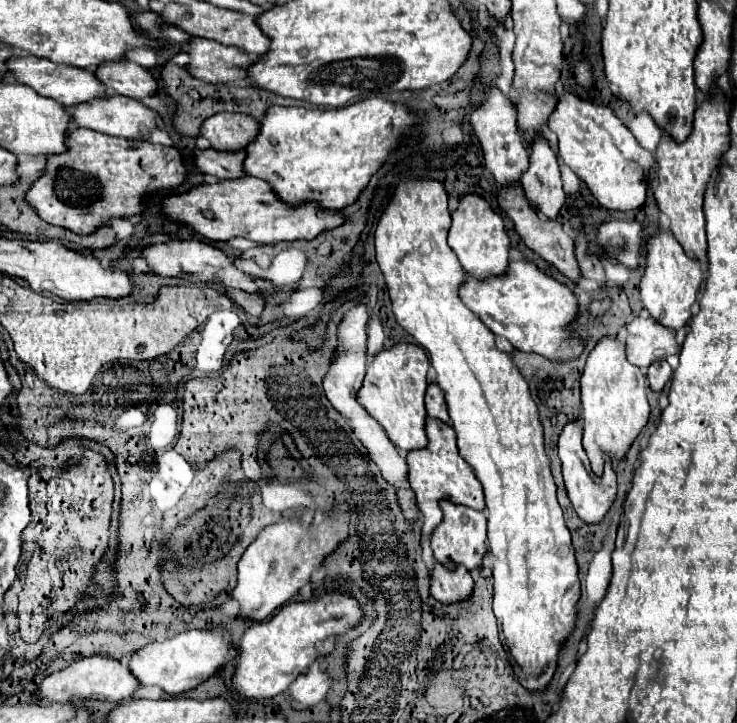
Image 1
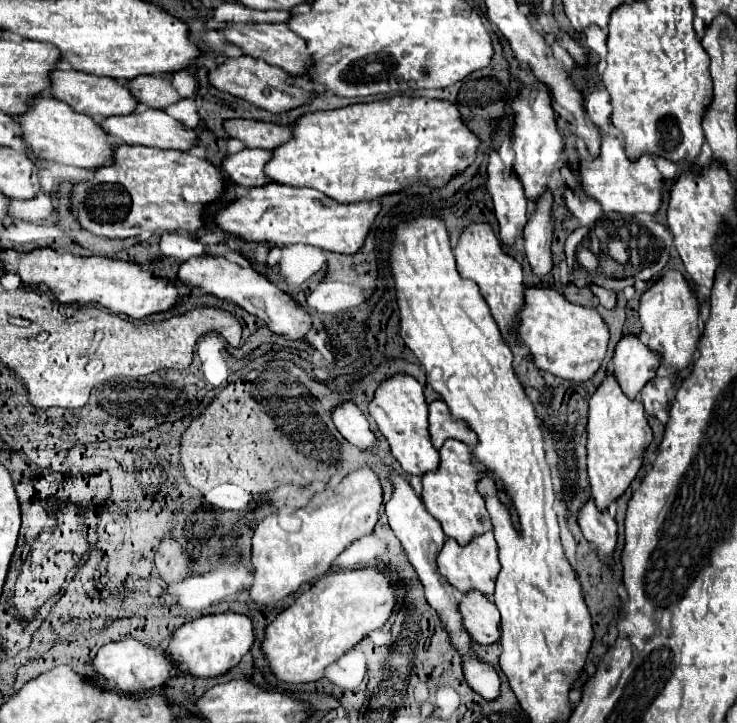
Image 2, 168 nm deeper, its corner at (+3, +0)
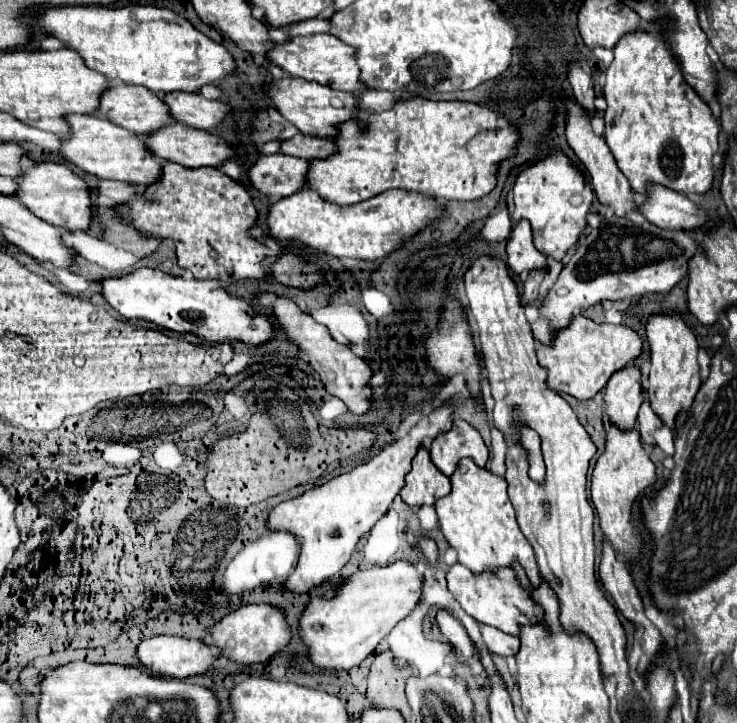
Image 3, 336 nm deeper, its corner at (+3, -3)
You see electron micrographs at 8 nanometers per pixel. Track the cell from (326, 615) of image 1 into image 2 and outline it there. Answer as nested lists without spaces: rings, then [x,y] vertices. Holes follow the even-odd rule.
[[[357,569],[357,571],[337,571],[327,573],[311,583],[309,595],[299,595],[297,601],[283,609],[267,627],[265,639],[261,643],[261,651],[267,659],[269,673],[283,683],[309,683],[323,677],[327,665],[335,663],[341,655],[345,655],[355,643],[359,643],[369,631],[383,627],[389,619],[389,613],[395,605],[395,591],[391,589],[391,581],[385,573],[377,569]]]

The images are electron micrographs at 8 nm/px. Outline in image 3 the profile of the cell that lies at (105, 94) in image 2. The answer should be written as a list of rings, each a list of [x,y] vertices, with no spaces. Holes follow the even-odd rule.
[[[117,84],[101,96],[101,116],[143,138],[149,138],[151,134],[159,132],[169,124],[175,124],[175,118],[171,116],[167,104],[155,92],[143,86],[127,86],[127,84]]]

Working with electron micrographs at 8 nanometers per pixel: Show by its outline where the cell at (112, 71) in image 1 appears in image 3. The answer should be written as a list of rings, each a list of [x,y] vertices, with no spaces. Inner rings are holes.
[[[171,92],[171,94],[165,94],[163,100],[167,100],[167,106],[171,108],[171,114],[175,114],[177,122],[183,122],[189,128],[207,130],[207,132],[215,130],[231,112],[229,104],[219,100],[207,100],[201,94]]]

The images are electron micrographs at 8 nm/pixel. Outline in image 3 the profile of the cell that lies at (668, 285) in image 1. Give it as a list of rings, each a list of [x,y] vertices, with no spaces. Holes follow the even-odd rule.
[[[657,314],[647,322],[647,340],[651,346],[651,372],[649,372],[649,404],[661,422],[675,432],[679,414],[687,412],[695,400],[695,394],[701,386],[699,364],[697,364],[697,338],[693,330],[683,322],[683,318],[673,314]]]

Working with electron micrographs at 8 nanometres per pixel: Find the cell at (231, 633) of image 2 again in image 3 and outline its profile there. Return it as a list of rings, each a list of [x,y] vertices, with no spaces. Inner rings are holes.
[[[247,604],[237,608],[235,612],[229,612],[219,624],[215,624],[211,630],[207,630],[209,636],[215,640],[213,644],[219,644],[223,648],[223,656],[237,662],[237,664],[255,664],[255,662],[267,662],[277,652],[281,652],[293,638],[285,614],[281,608],[271,604]]]

